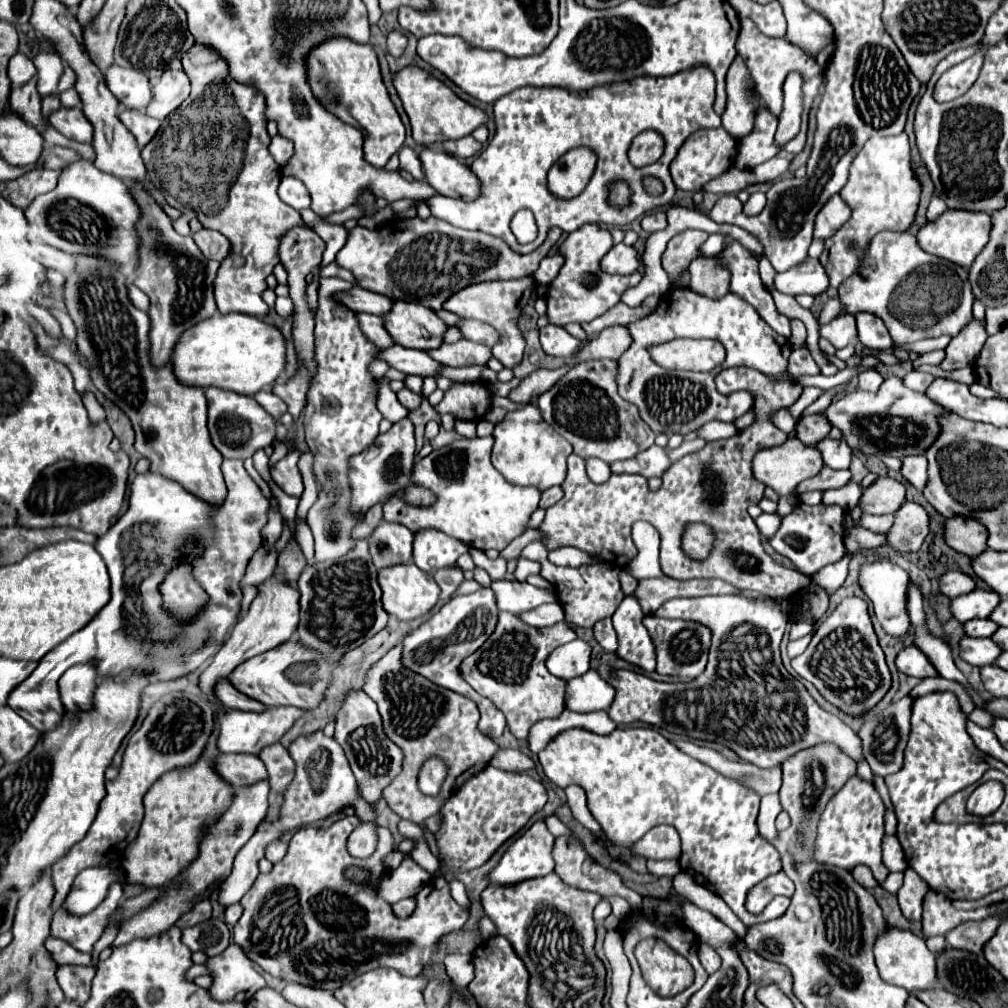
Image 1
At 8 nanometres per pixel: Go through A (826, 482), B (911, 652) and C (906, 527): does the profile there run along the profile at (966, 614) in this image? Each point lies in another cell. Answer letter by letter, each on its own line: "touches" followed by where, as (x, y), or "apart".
A: apart
B: apart
C: apart

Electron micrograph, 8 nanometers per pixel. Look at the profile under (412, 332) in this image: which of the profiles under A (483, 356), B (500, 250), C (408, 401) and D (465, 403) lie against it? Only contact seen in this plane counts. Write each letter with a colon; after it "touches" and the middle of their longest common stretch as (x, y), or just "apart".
A: touches (437, 348)
B: touches (415, 303)
C: apart
D: apart

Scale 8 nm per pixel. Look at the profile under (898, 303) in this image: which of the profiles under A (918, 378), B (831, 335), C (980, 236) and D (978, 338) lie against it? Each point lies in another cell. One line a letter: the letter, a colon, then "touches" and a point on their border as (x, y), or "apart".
A: apart
B: touches (847, 313)
C: touches (938, 255)
D: touches (962, 329)

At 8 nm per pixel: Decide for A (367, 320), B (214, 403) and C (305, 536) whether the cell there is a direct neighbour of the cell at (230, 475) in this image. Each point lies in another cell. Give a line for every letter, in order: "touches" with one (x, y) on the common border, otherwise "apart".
A: apart
B: touches (234, 458)
C: apart

